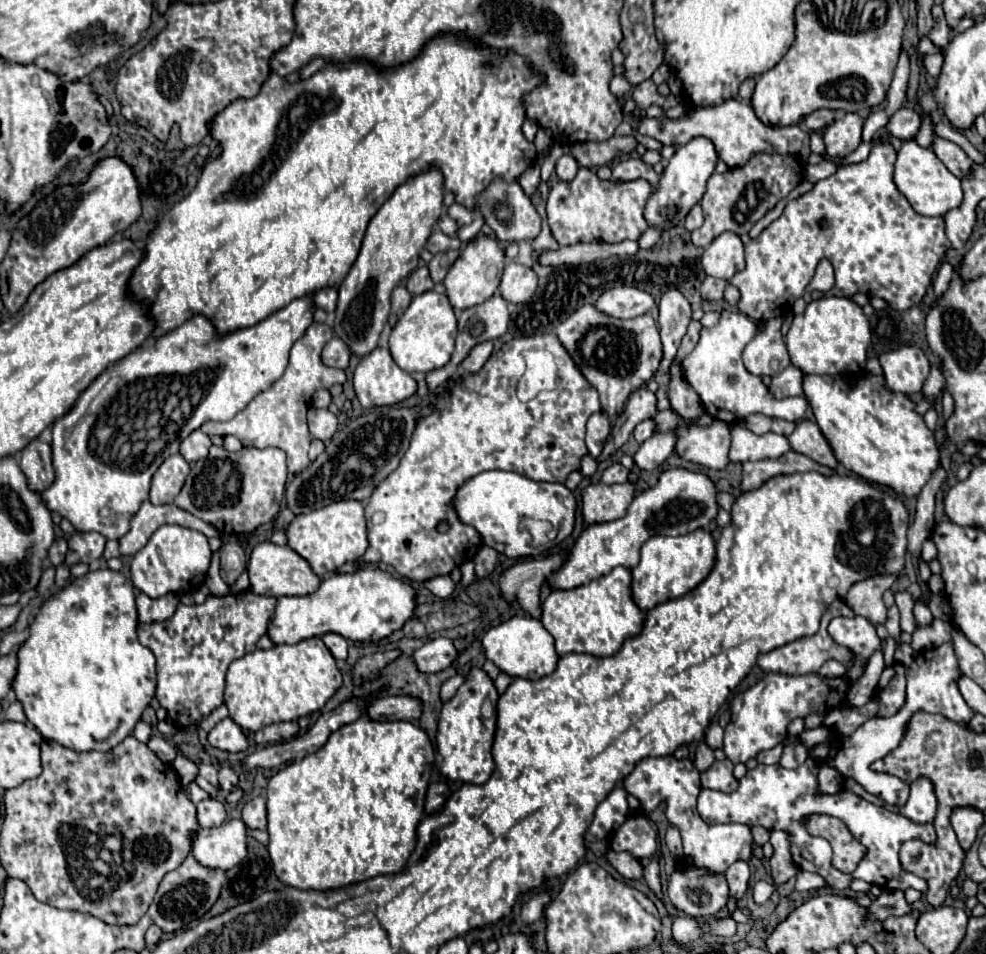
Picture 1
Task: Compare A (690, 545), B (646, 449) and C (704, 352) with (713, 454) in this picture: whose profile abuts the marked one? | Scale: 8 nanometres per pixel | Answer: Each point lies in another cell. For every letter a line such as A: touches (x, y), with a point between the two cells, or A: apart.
A: apart
B: touches (674, 441)
C: touches (720, 420)

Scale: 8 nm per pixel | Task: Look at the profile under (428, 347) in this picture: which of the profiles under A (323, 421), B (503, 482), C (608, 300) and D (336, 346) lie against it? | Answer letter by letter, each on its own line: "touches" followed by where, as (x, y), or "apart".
A: apart
B: apart
C: apart
D: apart

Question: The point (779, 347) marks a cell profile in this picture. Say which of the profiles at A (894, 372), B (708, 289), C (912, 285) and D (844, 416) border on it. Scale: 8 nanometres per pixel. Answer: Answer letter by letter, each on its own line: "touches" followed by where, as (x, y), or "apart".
A: apart
B: apart
C: touches (774, 317)
D: apart

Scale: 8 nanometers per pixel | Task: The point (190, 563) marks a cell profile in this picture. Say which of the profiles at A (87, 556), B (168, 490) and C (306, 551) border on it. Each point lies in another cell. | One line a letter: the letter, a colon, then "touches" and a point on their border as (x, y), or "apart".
A: apart
B: apart
C: apart

